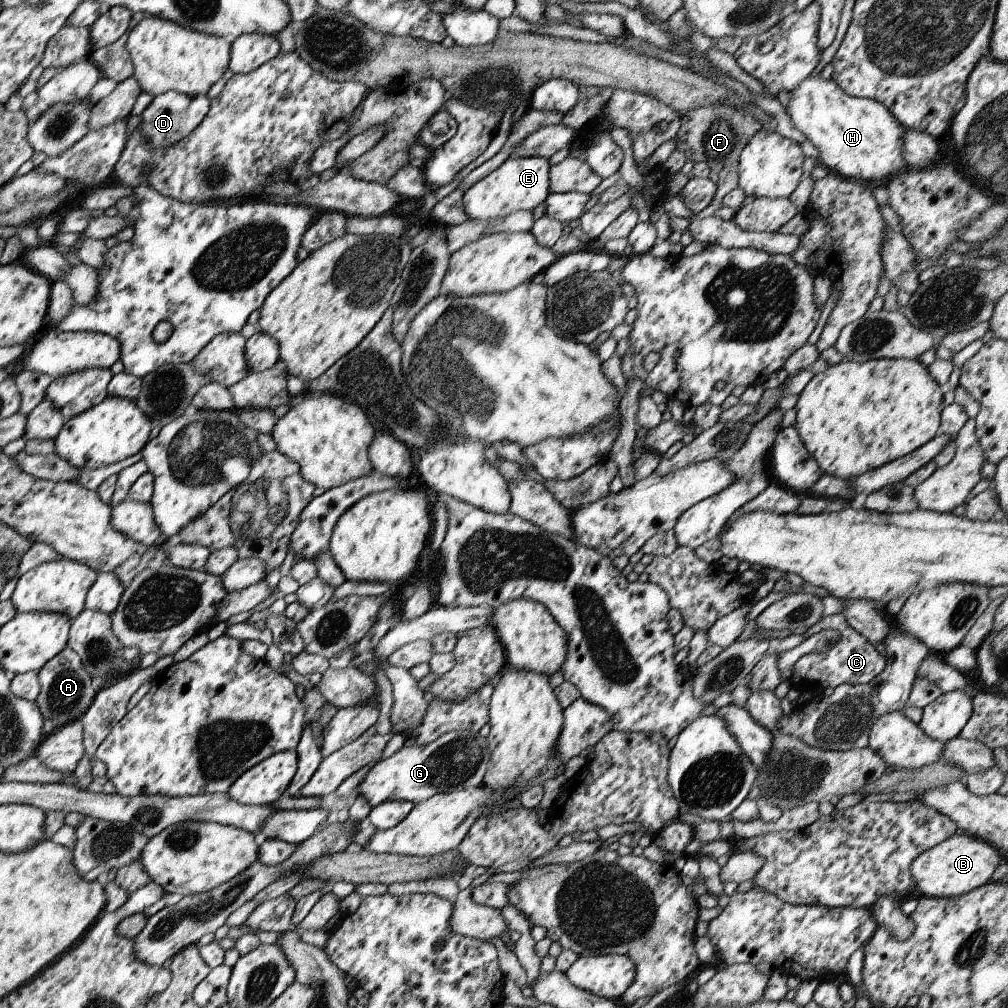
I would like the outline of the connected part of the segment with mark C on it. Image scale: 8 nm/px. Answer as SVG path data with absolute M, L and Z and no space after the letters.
M842 613L822 617L821 620L814 624L804 634L806 638L811 638L820 630L838 630L840 632L840 640L836 646L832 646L826 652L812 652L802 656L796 664L794 664L794 673L791 675L789 682L791 688L806 692L807 690L816 698L825 697L828 690L835 690L843 683L850 685L860 685L870 683L876 679L887 667L887 660L881 656L876 648L854 628L848 624L848 620Z

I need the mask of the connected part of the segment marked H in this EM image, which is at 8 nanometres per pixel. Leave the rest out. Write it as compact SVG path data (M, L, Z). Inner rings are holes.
M810 73L790 91L787 114L794 128L804 134L820 152L818 164L829 168L830 172L866 183L866 180L888 181L897 172L908 168L903 158L903 135L906 129L898 123L890 110L873 99L848 95L832 78L824 79L820 74Z

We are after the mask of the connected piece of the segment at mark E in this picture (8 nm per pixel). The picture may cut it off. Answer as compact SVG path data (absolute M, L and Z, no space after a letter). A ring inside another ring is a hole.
M511 156L497 170L463 192L463 197L459 200L463 203L468 220L504 219L517 211L533 212L551 194L550 170L549 160L543 157Z

